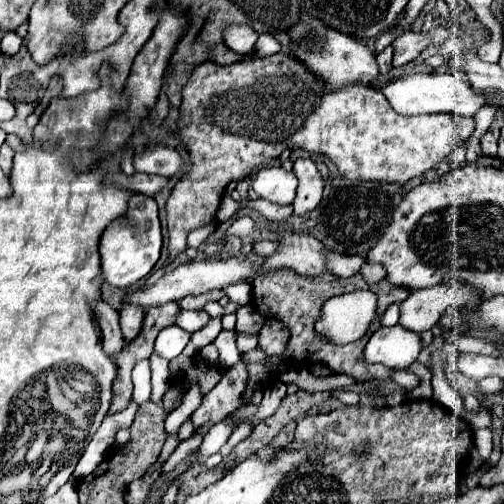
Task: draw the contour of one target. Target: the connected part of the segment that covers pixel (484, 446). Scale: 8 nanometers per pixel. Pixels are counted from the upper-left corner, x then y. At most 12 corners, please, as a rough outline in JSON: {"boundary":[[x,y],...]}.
{"boundary":[[476,429],[474,443],[486,459],[492,453],[492,431]]}

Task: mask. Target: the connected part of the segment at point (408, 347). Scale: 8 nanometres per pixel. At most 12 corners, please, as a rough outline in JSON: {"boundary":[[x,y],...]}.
{"boundary":[[402,325],[372,333],[364,363],[406,369],[422,339]]}

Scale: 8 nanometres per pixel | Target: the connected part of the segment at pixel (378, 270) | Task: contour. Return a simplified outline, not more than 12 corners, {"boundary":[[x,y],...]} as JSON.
{"boundary":[[362,265],[362,277],[374,285],[386,277],[382,265]]}

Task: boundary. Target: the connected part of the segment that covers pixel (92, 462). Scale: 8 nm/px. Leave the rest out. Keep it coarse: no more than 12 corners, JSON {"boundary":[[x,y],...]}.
{"boundary":[[138,405],[104,417],[78,461],[70,483],[90,475],[114,443],[116,429],[130,425]]}

